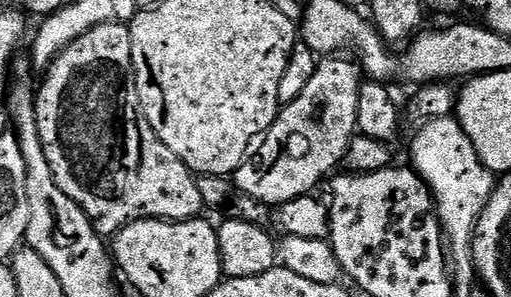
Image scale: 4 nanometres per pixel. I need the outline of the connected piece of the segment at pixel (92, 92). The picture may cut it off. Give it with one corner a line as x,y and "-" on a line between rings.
103,21
100,25
95,25
76,41
68,44
54,58
43,77
44,82
41,83
40,89
38,85
36,93
36,118
38,119
38,135
46,155
46,163
49,164
58,187
62,187
62,191
66,191
66,195
82,209
101,237
111,238
119,229
135,221
190,221
201,216
204,204
202,203
202,193
198,191
196,177
192,170
186,167
186,163
182,159
178,159
178,155
174,155
174,151
170,151
170,147
166,147
166,143
162,143
158,139
158,135
152,130
142,111
142,103
138,99
138,91
136,90
136,76
132,73
132,30
127,24
119,21

